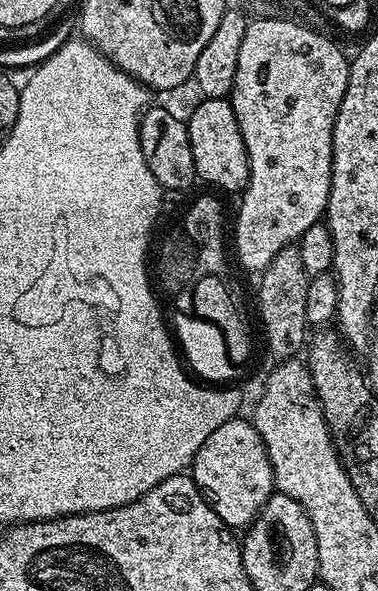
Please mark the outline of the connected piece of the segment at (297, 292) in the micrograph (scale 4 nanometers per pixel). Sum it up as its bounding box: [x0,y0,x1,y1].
[258,246,309,360]

